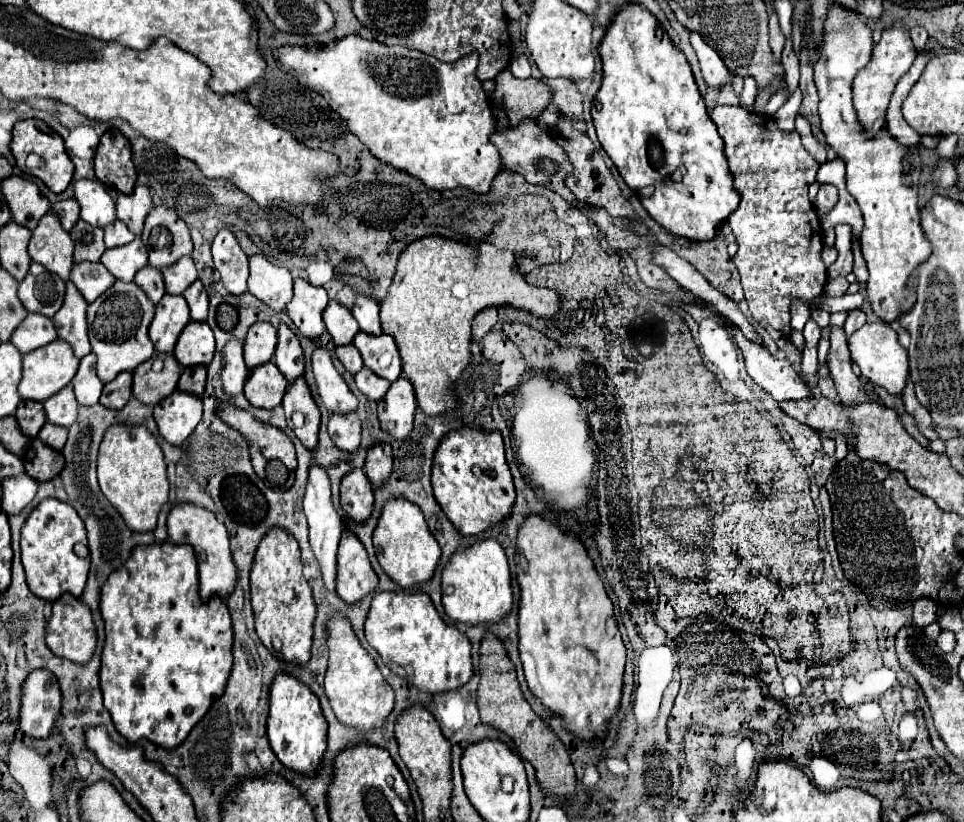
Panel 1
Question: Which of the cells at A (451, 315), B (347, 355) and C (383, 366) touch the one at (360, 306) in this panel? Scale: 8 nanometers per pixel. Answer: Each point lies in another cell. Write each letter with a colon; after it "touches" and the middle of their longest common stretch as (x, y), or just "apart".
A: touches (379, 317)
B: apart
C: touches (370, 333)

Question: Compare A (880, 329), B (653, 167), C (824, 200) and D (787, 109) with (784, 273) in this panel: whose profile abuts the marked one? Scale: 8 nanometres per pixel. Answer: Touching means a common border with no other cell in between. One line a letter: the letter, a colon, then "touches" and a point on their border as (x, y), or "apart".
A: apart
B: touches (727, 164)
C: touches (814, 208)
D: touches (780, 129)

